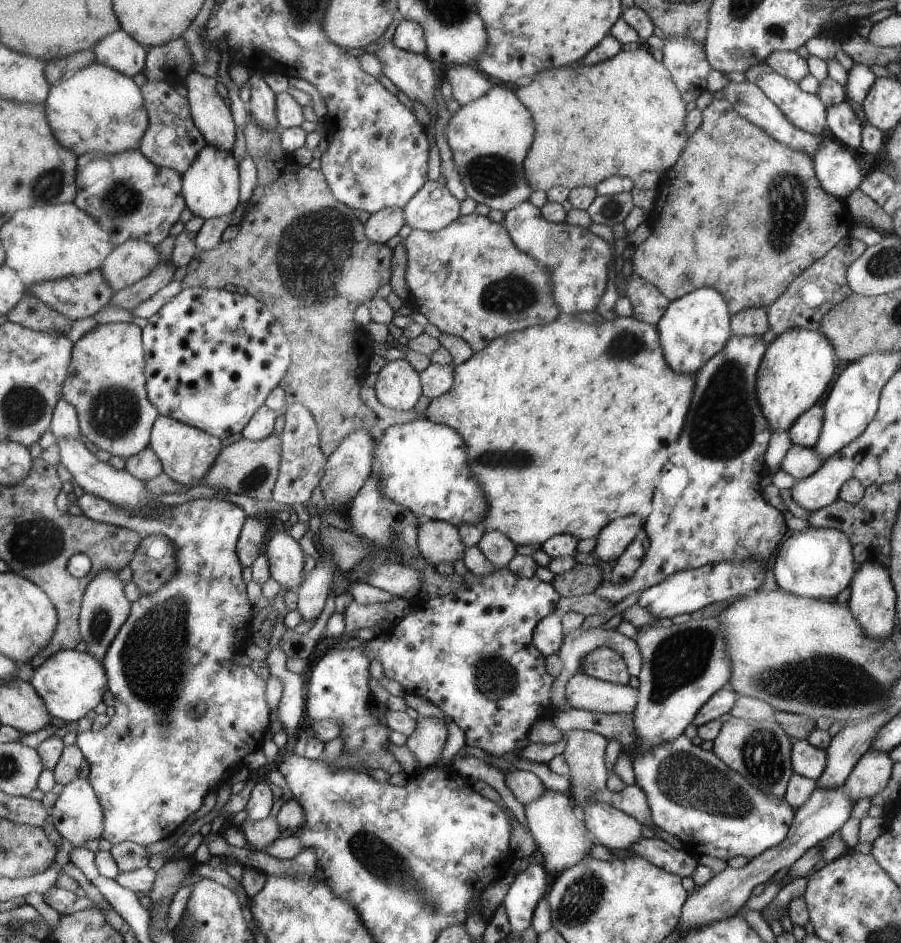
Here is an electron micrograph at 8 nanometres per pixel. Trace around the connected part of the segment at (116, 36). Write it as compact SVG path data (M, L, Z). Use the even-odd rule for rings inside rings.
M122 28L97 44L97 61L116 68L130 78L142 72L148 48L136 42L126 29Z

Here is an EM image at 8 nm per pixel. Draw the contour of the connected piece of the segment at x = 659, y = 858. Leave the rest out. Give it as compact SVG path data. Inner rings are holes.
M641 837L627 849L629 854L680 877L690 877L699 864L689 852L683 849L675 850L670 844L657 838L648 840Z

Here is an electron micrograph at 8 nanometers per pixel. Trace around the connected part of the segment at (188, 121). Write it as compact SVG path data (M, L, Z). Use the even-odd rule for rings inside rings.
M147 81L142 86L142 94L145 95L150 124L138 148L156 166L168 167L183 175L207 145L205 135L193 120L189 99L178 94L176 89L167 82Z

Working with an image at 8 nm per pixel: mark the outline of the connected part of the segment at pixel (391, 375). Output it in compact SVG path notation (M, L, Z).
M406 359L389 361L377 373L377 379L373 388L378 401L383 406L394 410L412 410L424 393L420 373Z

